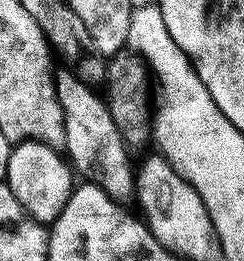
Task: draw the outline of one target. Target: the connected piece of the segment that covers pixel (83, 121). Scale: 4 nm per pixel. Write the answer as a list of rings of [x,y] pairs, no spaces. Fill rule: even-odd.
[[[58,73],[55,78],[57,100],[65,117],[64,153],[72,169],[82,179],[94,186],[100,186],[114,200],[132,199],[135,194],[135,166],[129,163],[130,151],[121,139],[119,130],[111,120],[106,106],[106,99],[96,94],[90,83],[81,81],[76,73]],[[129,153],[129,154],[128,154]],[[81,173],[81,174],[80,174]]]

